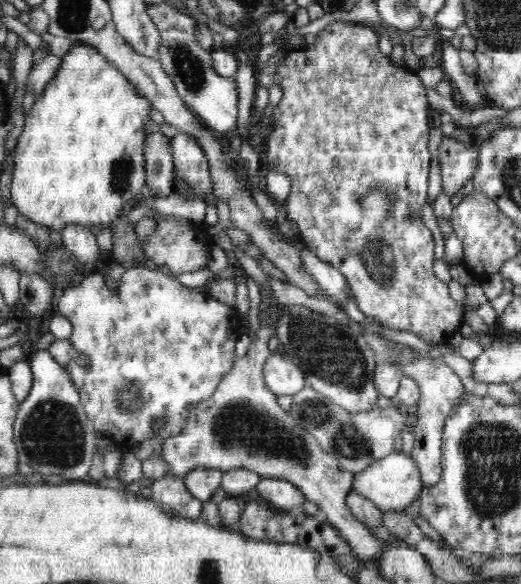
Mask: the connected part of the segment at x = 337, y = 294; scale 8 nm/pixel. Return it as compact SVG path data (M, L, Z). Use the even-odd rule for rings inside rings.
M306 247L299 252L302 257L303 269L307 270L307 273L317 281L321 291L327 293L327 297L331 297L333 302L339 303L340 309L342 309L342 302L347 296L351 297L345 275L333 265L319 260L313 251L309 251L309 248Z

